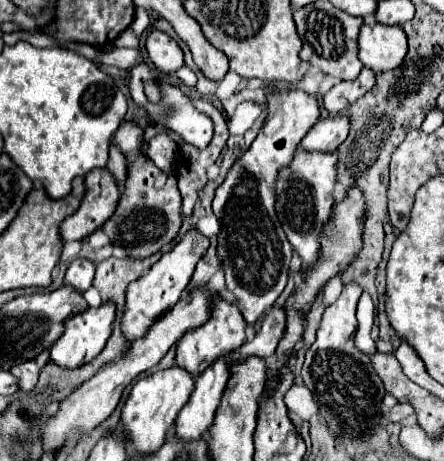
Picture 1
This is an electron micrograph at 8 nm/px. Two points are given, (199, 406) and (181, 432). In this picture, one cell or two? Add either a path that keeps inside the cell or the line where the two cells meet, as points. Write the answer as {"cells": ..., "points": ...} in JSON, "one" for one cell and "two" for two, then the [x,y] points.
{"cells":"one","points":[[188,420]]}

